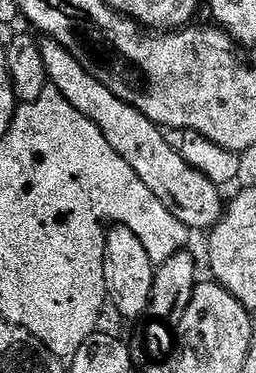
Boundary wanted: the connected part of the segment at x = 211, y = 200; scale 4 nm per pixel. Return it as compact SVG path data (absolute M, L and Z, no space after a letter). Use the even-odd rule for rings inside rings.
M47 39L38 46L41 59L44 60L47 80L81 115L85 115L105 135L109 147L125 159L134 171L167 206L169 211L191 231L196 229L212 230L221 223L225 214L225 197L221 195L220 186L209 180L203 173L190 166L179 153L178 148L170 146L164 137L164 130L155 125L139 109L123 102L109 87L105 87L95 77L94 72L86 69L64 45Z

